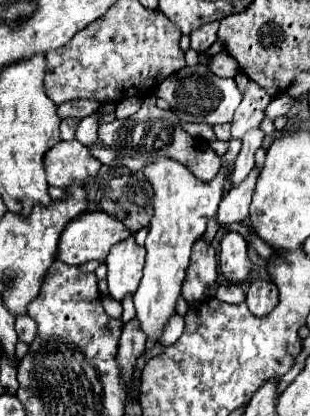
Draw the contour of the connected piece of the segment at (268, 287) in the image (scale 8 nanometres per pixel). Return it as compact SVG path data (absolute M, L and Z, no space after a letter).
M255 279L247 289L245 303L255 317L263 317L275 309L277 297L279 297L279 291L271 281Z

